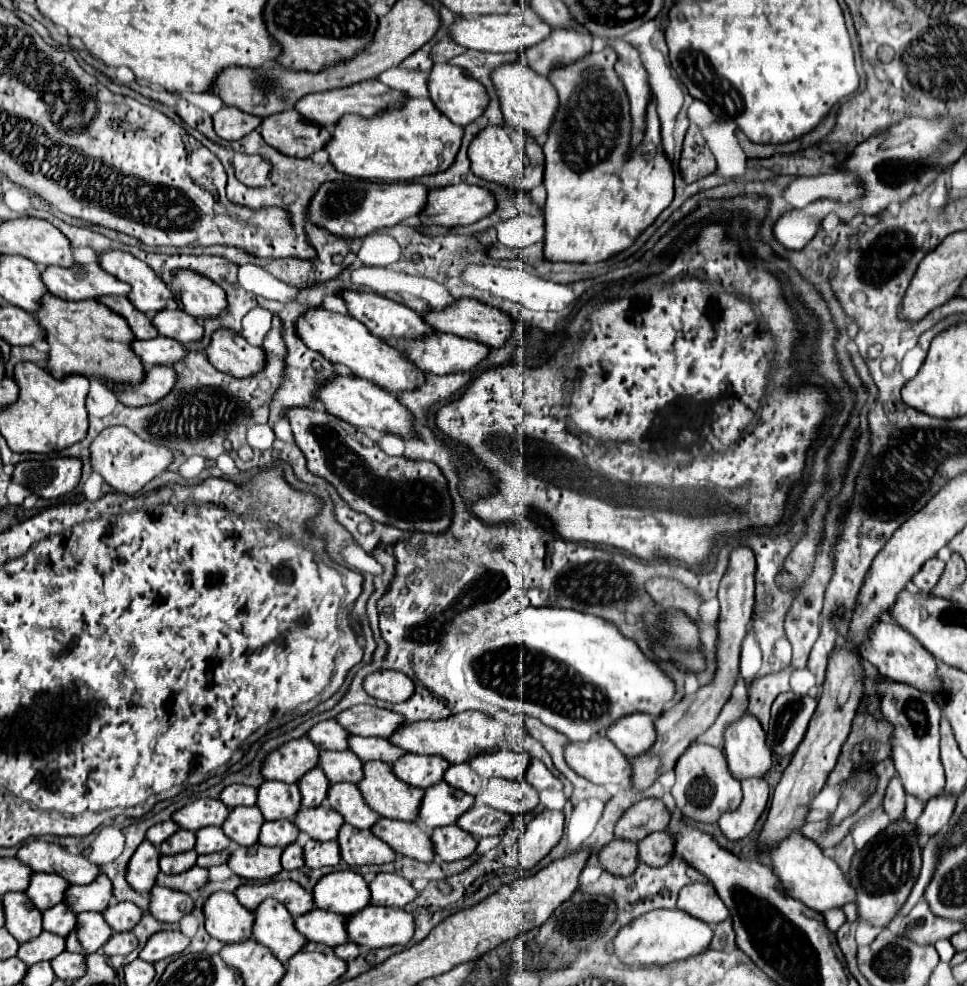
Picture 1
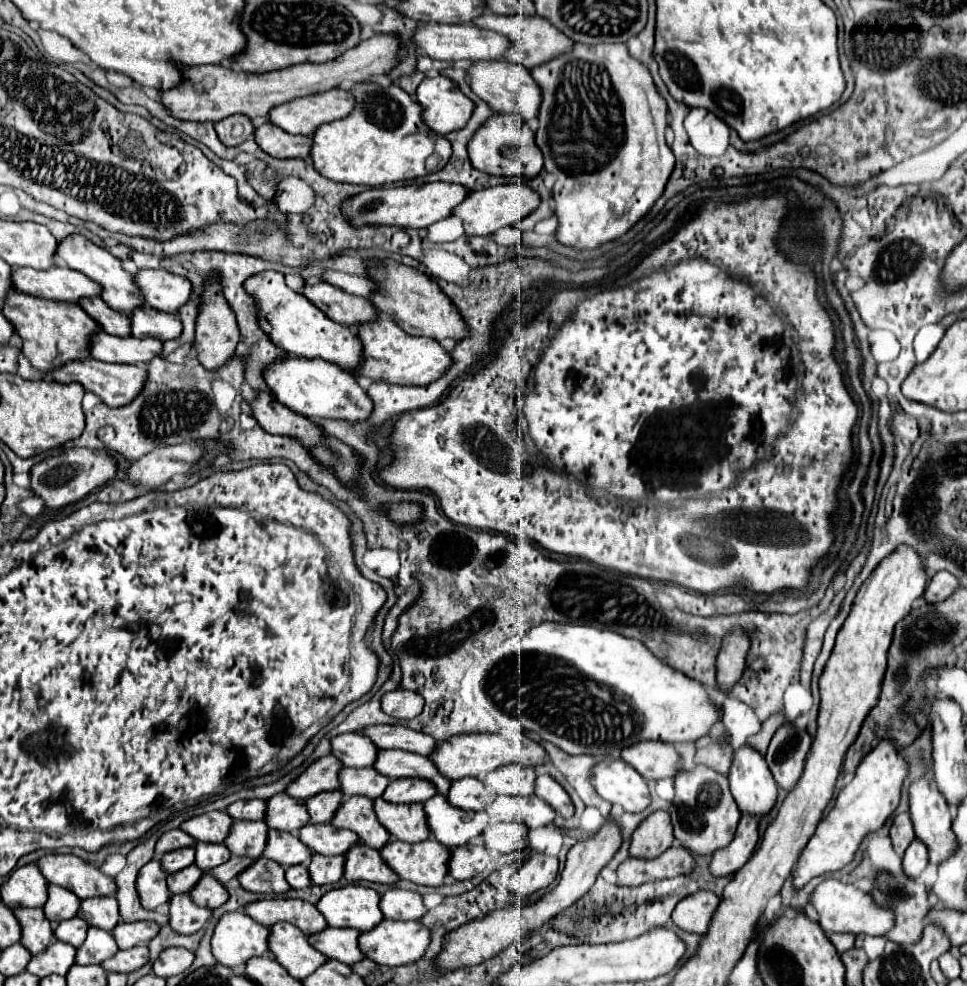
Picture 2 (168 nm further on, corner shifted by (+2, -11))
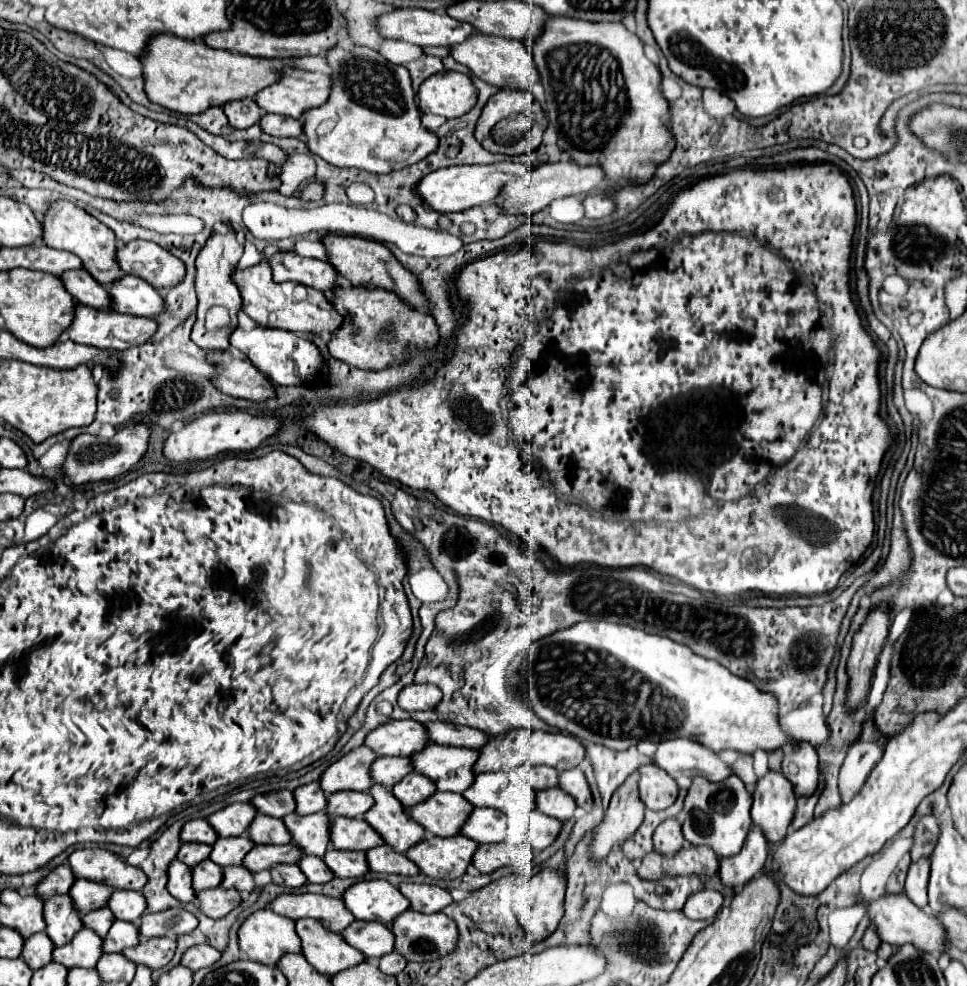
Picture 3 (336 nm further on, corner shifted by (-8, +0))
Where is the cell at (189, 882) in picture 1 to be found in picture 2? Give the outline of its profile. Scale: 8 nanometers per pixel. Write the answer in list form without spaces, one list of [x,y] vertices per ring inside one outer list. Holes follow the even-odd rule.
[[[203,875],[203,879],[199,879],[199,883],[195,885],[195,891],[191,891],[189,895],[201,907],[211,907],[211,909],[221,907],[229,899],[227,889],[213,875]]]

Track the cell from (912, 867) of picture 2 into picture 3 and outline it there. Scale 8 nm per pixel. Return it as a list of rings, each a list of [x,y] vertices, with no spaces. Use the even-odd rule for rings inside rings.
[[[919,858],[917,862],[911,862],[905,880],[905,892],[919,908],[927,904],[927,882],[929,882],[929,860]]]

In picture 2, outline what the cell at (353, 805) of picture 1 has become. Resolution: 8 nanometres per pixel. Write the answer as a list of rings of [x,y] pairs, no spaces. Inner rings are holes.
[[[363,795],[349,797],[335,813],[333,825],[339,829],[349,829],[349,831],[357,833],[359,839],[367,847],[377,849],[377,851],[383,849],[391,841],[391,835],[387,833],[387,829],[379,823],[379,819],[375,815],[373,801]]]

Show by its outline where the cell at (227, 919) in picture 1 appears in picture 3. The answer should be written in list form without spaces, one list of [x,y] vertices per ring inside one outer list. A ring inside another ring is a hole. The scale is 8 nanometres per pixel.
[[[263,908],[263,910],[257,910],[257,912],[249,914],[249,918],[241,924],[237,936],[239,936],[239,950],[249,960],[259,962],[259,964],[273,966],[283,954],[301,952],[301,940],[299,940],[297,932],[295,932],[295,922],[287,920],[285,916],[273,914],[269,908]]]

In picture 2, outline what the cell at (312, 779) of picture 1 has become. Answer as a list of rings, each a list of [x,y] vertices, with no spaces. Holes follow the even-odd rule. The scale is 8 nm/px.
[[[325,791],[323,795],[313,795],[311,799],[305,801],[309,809],[309,822],[313,824],[329,823],[341,803],[343,803],[341,791]]]

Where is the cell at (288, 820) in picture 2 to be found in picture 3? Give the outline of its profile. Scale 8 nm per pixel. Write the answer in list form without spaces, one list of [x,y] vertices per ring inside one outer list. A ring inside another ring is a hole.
[[[311,782],[311,784],[305,784],[305,786],[299,786],[293,790],[293,796],[297,800],[297,808],[295,812],[305,816],[305,814],[313,814],[313,812],[321,812],[327,804],[327,798],[325,794],[321,792],[319,784],[317,782]]]

